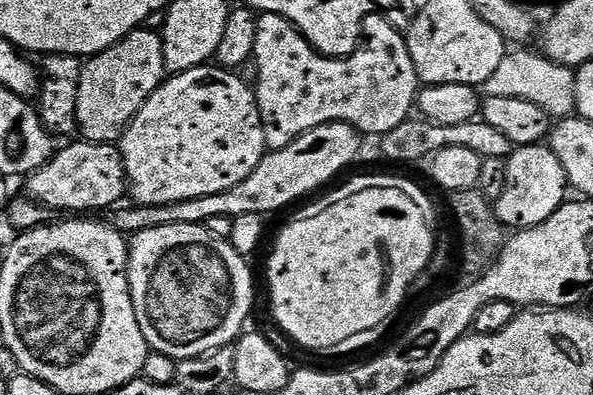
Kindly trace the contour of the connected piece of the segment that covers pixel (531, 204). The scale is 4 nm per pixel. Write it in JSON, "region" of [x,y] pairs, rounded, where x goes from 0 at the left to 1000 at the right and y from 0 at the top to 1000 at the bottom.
{"region":[[[919,365],[877,367],[852,410],[845,496],[835,506],[833,534],[850,575],[877,582],[912,570],[946,527],[960,486],[960,463],[941,395]]]}

